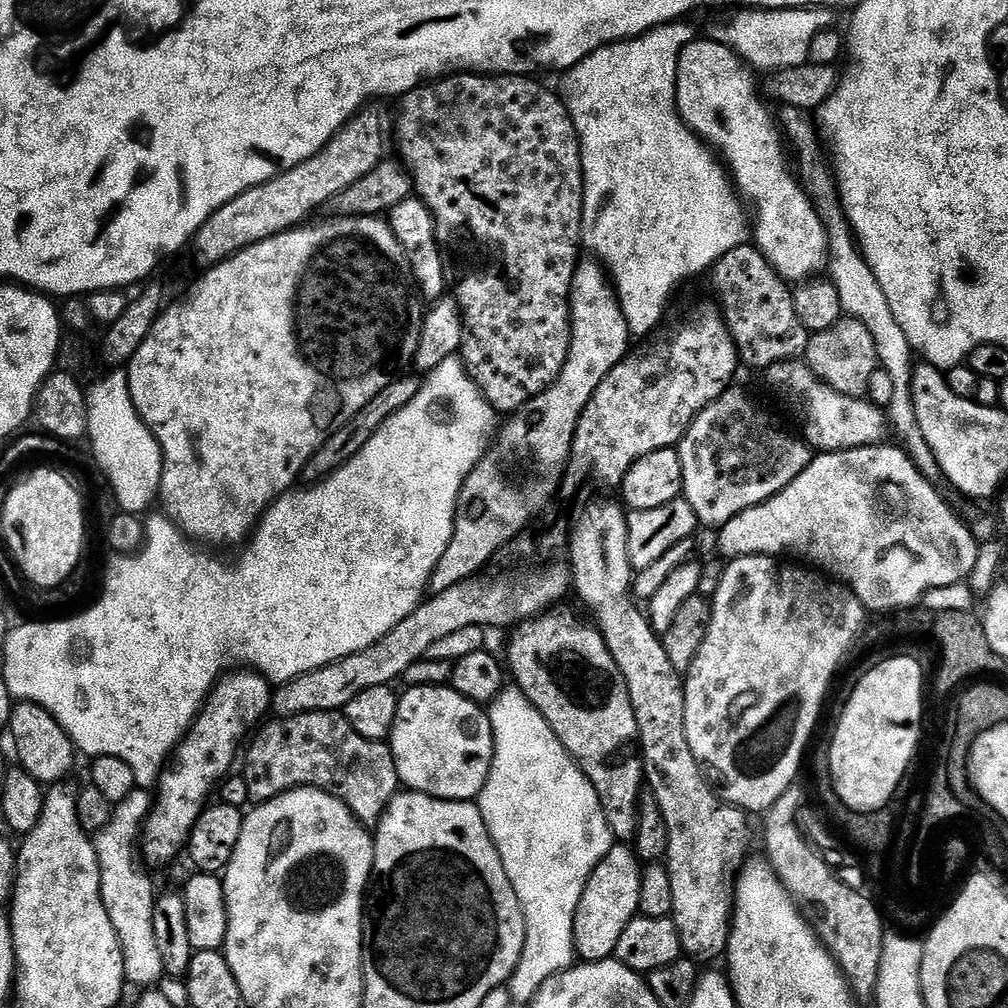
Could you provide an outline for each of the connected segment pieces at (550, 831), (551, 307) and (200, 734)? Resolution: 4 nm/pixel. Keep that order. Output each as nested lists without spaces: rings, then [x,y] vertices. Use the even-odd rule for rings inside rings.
[[[515,686],[508,687],[497,691],[495,700],[491,701],[490,707],[487,709],[488,717],[492,723],[494,758],[490,766],[490,774],[486,778],[486,786],[482,789],[478,797],[478,811],[480,813],[480,819],[486,822],[486,830],[494,842],[498,854],[502,858],[502,866],[506,870],[506,878],[510,878],[510,886],[518,898],[521,911],[524,912],[526,942],[524,943],[524,949],[520,955],[518,966],[514,969],[512,977],[509,978],[507,982],[507,988],[512,995],[513,1001],[515,1001],[517,1005],[520,1003],[524,1004],[524,1006],[528,1006],[531,1005],[532,999],[536,997],[537,990],[539,990],[551,976],[558,976],[561,972],[573,967],[574,961],[578,956],[576,951],[576,935],[574,934],[574,918],[578,910],[578,902],[584,893],[584,887],[590,878],[590,874],[596,869],[598,862],[602,860],[605,854],[613,848],[614,837],[612,828],[606,822],[606,814],[602,810],[598,794],[594,790],[594,786],[591,782],[586,778],[584,771],[582,771],[579,764],[572,759],[572,755],[564,749],[562,742],[556,737],[554,730],[549,726],[544,715],[536,709],[535,705],[524,696],[524,693],[521,692],[519,688]]]
[[[471,70],[461,71],[459,74],[448,74],[443,78],[437,79],[435,82],[425,83],[423,86],[416,86],[411,89],[412,92],[400,104],[400,117],[396,120],[396,132],[394,128],[394,140],[400,143],[399,159],[405,168],[408,169],[414,192],[419,199],[424,201],[428,211],[431,212],[436,220],[436,238],[446,253],[447,259],[456,267],[456,272],[460,275],[460,285],[456,288],[456,300],[460,303],[460,312],[464,315],[464,328],[468,331],[468,337],[464,340],[464,353],[462,359],[465,368],[468,369],[472,380],[480,387],[484,393],[484,399],[492,405],[493,409],[500,410],[508,404],[508,396],[516,396],[519,392],[528,392],[527,394],[539,394],[560,375],[560,371],[564,369],[564,363],[568,357],[568,344],[572,341],[572,279],[576,273],[576,266],[581,259],[580,240],[582,244],[582,229],[584,227],[584,167],[582,166],[582,158],[580,157],[580,138],[576,135],[576,128],[572,124],[572,117],[565,105],[559,99],[553,104],[538,104],[542,102],[542,98],[532,98],[532,104],[526,104],[526,92],[524,92],[525,82],[522,82],[522,74],[477,74]]]
[[[259,671],[232,672],[221,675],[215,688],[208,694],[188,734],[174,752],[176,765],[165,767],[154,788],[154,803],[142,829],[142,856],[149,865],[164,864],[181,855],[188,835],[200,813],[209,803],[208,795],[223,772],[232,768],[240,739],[249,735],[248,727],[265,711],[271,709],[273,685],[267,675]]]

